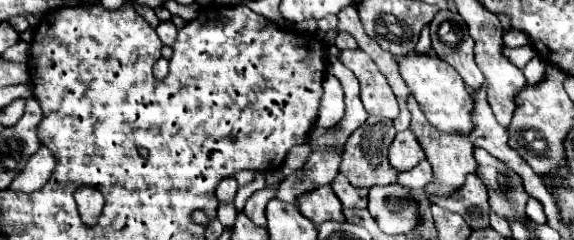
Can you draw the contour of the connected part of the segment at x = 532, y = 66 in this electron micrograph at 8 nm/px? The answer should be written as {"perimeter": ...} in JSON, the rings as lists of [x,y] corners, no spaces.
{"perimeter":[[[530,60],[530,64],[526,64],[526,68],[524,68],[524,76],[526,76],[526,80],[528,80],[528,84],[534,84],[534,82],[538,82],[540,78],[542,78],[542,74],[544,74],[544,62],[542,60]]]}

